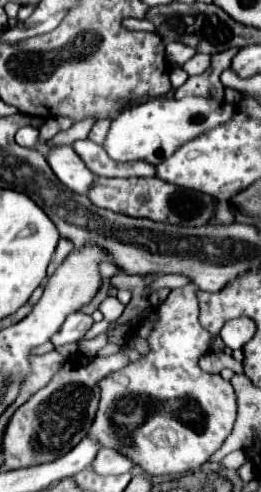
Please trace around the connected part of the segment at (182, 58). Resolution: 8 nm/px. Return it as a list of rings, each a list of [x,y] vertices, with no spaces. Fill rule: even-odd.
[[[173,41],[173,43],[167,43],[167,61],[173,65],[173,67],[181,67],[185,61],[189,61],[197,51],[185,43],[179,43],[179,41]]]

